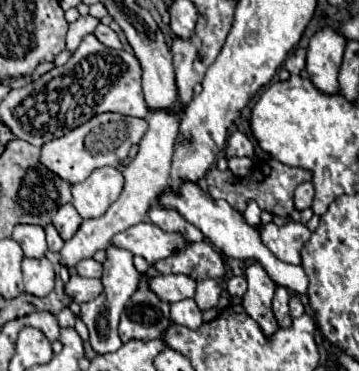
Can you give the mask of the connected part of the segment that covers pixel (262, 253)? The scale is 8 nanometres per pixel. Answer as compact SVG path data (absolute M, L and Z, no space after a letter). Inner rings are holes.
M197 184L193 186L181 186L181 194L177 198L173 198L173 194L169 194L169 190L159 198L159 204L161 206L169 206L169 208L175 208L179 210L185 220L189 220L191 224L195 224L221 252L225 252L227 256L231 258L241 258L241 260L255 260L259 262L265 272L269 274L269 278L275 282L275 284L281 284L281 286L287 286L289 290L293 290L295 294L299 296L307 296L307 286L309 286L309 278L305 274L305 270L301 266L293 266L293 264L287 264L287 262L281 262L263 242L261 242L261 236L259 232L249 226L243 218L243 214L239 214L235 208L231 208L227 202L217 202L213 198L209 198L209 194L205 194Z

